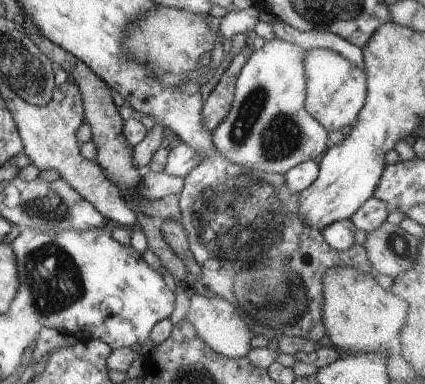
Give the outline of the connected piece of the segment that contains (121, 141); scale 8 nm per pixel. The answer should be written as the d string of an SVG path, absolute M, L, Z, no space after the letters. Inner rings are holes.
M24 16L23 32L28 38L47 56L57 68L63 68L68 75L74 78L79 88L84 107L85 121L91 126L93 141L97 147L95 161L105 170L106 176L118 185L123 192L128 189L133 191L141 181L143 171L140 170L133 161L133 148L123 135L124 120L119 115L119 108L112 101L111 88L84 62L79 61L73 54L66 52L61 46L50 42L45 36L40 34L38 27L29 16Z

